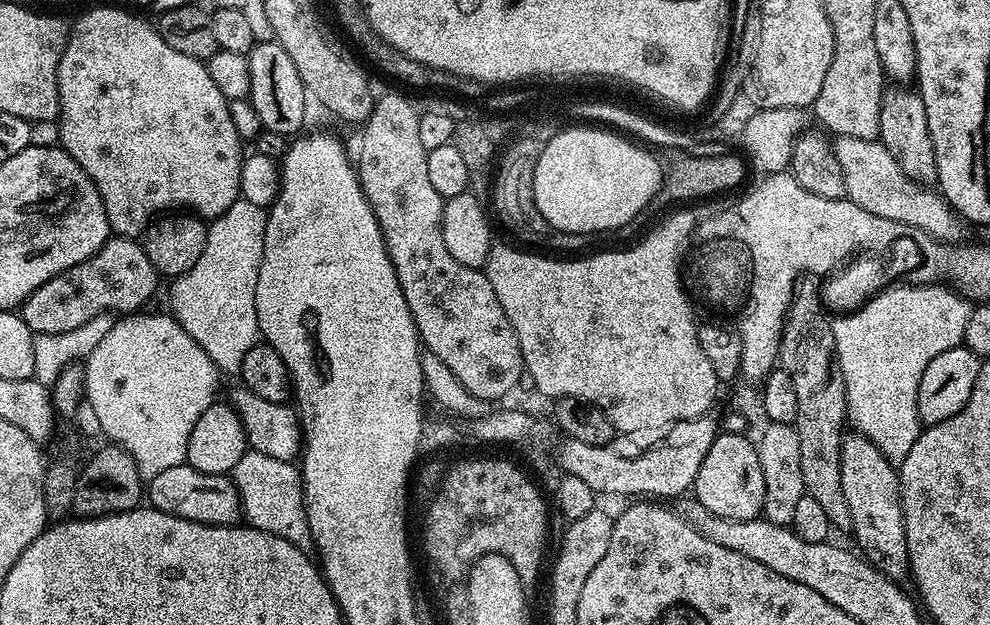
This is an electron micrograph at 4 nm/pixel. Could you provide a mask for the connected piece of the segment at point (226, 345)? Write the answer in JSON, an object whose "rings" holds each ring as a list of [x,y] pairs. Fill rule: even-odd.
{"rings":[[[240,197],[231,204],[228,211],[209,223],[206,246],[202,255],[190,270],[173,279],[170,294],[172,315],[180,325],[210,355],[217,368],[223,373],[239,373],[242,360],[261,339],[255,309],[254,293],[258,284],[258,271],[261,270],[262,250],[265,249],[267,211]]]}

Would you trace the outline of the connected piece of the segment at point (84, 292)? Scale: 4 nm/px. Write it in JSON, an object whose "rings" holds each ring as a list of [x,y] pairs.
{"rings":[[[113,235],[86,262],[70,266],[62,274],[50,278],[20,305],[20,316],[35,335],[62,334],[78,330],[90,318],[101,314],[135,314],[156,292],[158,273],[144,253],[143,243]]]}

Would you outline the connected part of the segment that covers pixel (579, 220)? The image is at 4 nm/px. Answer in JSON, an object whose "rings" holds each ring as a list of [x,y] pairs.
{"rings":[[[568,126],[546,142],[534,166],[537,172],[536,201],[540,215],[552,230],[583,234],[612,232],[615,228],[626,227],[644,207],[647,209],[651,205],[664,182],[665,173],[662,168],[660,172],[659,162],[647,152],[647,147],[630,141],[627,135],[600,126]]]}

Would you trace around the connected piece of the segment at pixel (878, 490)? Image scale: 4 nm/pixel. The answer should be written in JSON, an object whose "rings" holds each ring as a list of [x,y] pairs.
{"rings":[[[855,430],[849,431],[842,442],[842,494],[846,494],[850,506],[850,536],[856,539],[859,555],[889,578],[907,577],[910,569],[900,505],[900,477],[874,442]]]}

